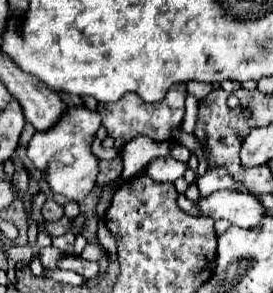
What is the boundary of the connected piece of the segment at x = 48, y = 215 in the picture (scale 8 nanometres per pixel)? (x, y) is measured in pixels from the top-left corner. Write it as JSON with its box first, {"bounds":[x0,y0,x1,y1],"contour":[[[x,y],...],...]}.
{"bounds":[43,200,63,220],"contour":[[[47,200],[43,206],[43,218],[45,220],[61,220],[63,218],[63,206],[55,200]]]}

